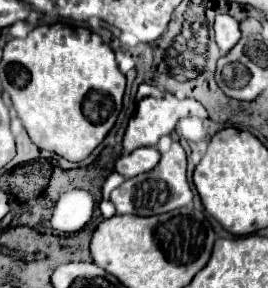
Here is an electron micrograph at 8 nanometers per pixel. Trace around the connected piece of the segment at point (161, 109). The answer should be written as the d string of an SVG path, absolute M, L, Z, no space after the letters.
M140 84L136 98L140 98L140 100L136 102L136 112L134 112L134 116L128 122L128 128L126 128L126 134L124 134L124 142L122 142L126 154L134 152L140 146L156 146L160 136L170 134L174 130L174 126L178 124L178 120L184 118L184 116L208 118L208 112L204 110L204 106L198 100L192 100L192 98L180 100L174 94L164 92L164 90L160 90L156 86L150 86L150 84Z

